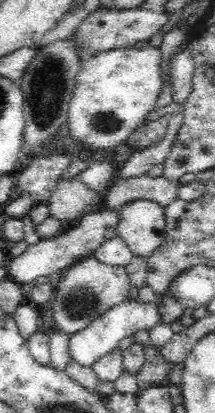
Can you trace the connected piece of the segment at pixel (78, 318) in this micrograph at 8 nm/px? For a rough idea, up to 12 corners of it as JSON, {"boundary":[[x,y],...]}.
{"boundary":[[90,256],[62,272],[52,317],[68,335],[130,296],[124,267]]}

